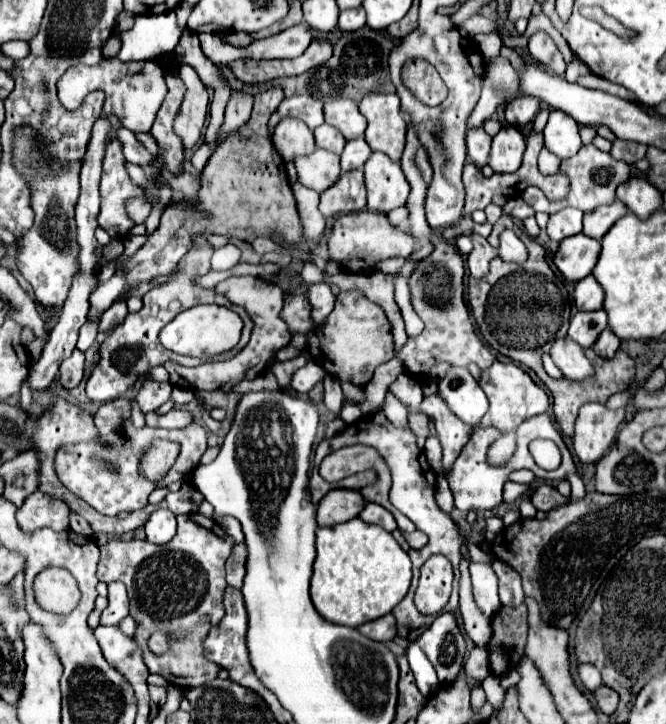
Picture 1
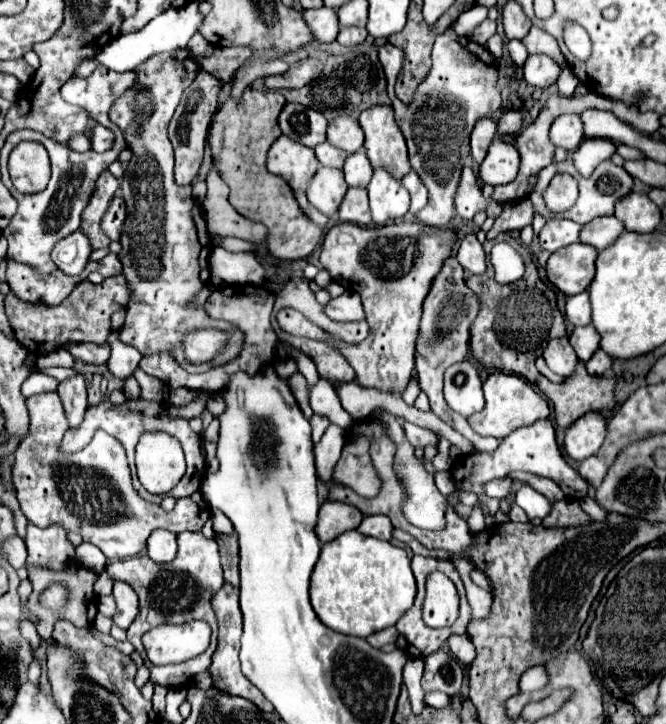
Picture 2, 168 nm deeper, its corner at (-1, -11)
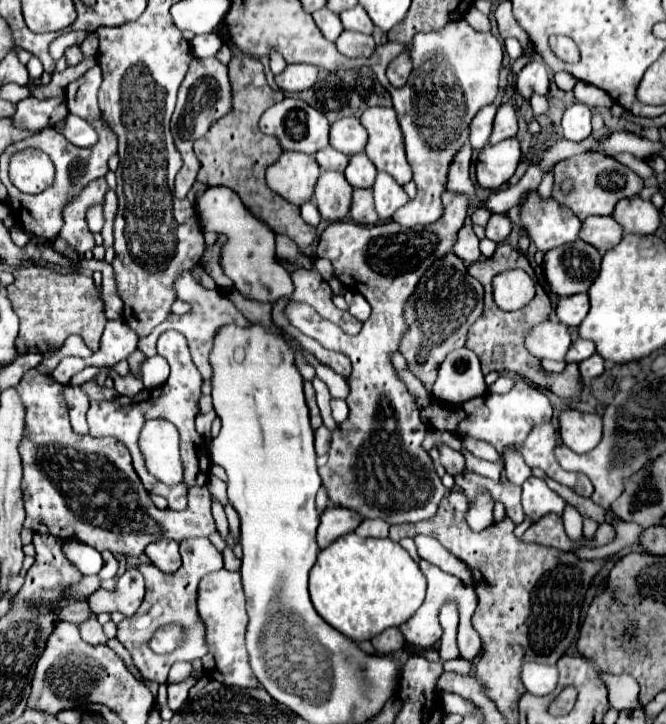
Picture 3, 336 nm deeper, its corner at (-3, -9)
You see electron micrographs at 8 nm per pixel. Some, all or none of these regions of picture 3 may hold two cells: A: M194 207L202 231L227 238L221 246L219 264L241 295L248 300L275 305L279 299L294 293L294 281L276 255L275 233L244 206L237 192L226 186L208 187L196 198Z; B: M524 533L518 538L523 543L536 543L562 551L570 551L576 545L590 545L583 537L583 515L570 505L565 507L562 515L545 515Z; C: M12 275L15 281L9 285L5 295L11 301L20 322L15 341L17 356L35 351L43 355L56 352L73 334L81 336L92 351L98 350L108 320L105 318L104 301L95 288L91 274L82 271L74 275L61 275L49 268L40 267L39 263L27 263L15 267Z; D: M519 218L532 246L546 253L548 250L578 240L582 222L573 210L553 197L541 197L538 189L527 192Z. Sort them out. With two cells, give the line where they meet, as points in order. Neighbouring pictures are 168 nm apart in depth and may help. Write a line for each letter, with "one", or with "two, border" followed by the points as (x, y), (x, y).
A: one
B: two, border (560, 515), (564, 531), (567, 535), (576, 543), (583, 539)
C: one
D: one

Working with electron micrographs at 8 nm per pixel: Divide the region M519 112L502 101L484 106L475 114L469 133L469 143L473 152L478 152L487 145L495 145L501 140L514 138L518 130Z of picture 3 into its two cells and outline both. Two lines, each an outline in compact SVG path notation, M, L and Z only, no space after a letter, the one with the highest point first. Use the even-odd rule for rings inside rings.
M498 104L498 110L493 122L493 130L491 132L488 145L495 145L501 140L514 138L518 130L519 112L515 113L515 108L509 104Z
M492 103L475 114L469 133L469 143L473 152L478 152L488 145L497 110L498 104Z

